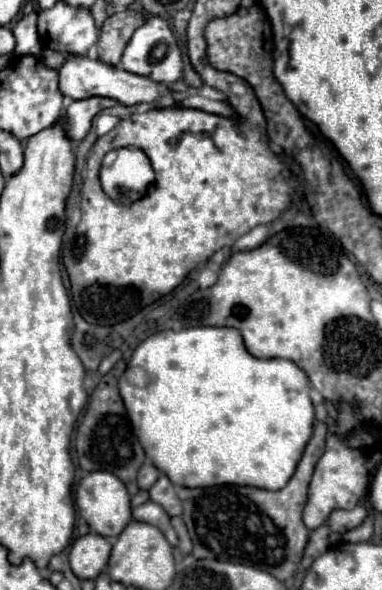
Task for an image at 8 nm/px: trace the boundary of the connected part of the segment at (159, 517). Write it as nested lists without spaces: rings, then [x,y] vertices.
[[[146,501],[144,505],[140,505],[132,511],[132,517],[136,521],[144,521],[144,523],[158,527],[164,533],[164,537],[168,539],[170,545],[178,545],[178,537],[176,537],[176,531],[172,529],[172,525],[170,525],[170,517],[166,515],[166,511],[158,503]]]

